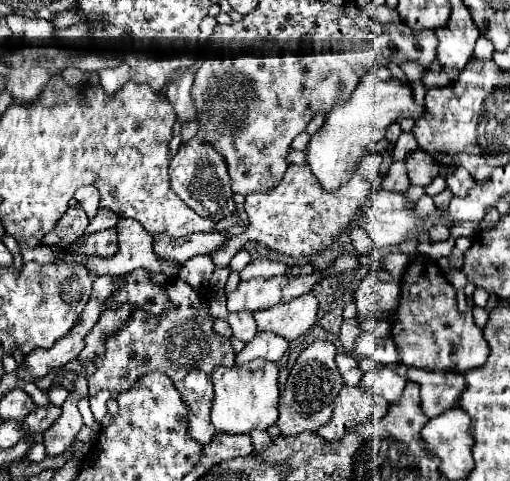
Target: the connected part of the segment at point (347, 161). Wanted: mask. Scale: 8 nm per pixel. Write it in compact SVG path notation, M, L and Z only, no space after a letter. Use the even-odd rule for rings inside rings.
M368 71L362 81L358 83L358 87L354 89L354 93L346 99L346 101L340 101L328 115L326 115L326 123L322 127L322 131L318 135L312 137L310 145L308 145L308 153L306 153L306 161L308 165L312 167L312 173L316 175L316 179L320 181L320 185L326 189L326 191L334 191L338 189L346 179L350 179L350 175L354 173L358 161L368 153L368 145L372 145L374 141L380 141L384 135L386 135L386 129L388 125L392 123L398 123L402 117L408 117L408 119L420 119L426 115L426 109L416 105L414 103L414 97L412 97L412 87L408 81L402 81L402 79L388 79L388 81L382 81L376 77L374 71Z

